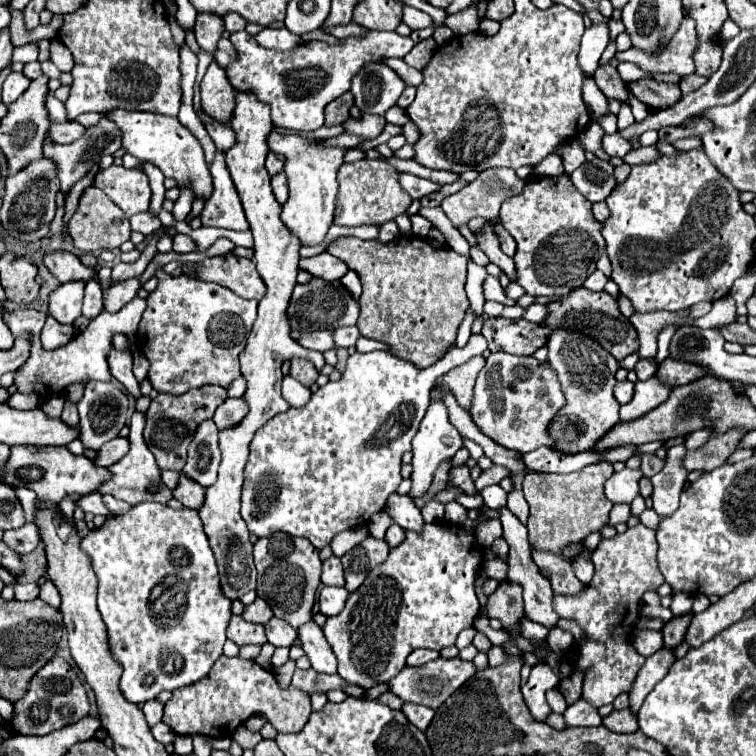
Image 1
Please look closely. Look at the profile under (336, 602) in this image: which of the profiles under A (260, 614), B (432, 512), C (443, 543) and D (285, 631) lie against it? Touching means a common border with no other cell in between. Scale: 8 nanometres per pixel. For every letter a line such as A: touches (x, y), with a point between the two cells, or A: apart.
A: apart
B: apart
C: touches (343, 608)
D: apart

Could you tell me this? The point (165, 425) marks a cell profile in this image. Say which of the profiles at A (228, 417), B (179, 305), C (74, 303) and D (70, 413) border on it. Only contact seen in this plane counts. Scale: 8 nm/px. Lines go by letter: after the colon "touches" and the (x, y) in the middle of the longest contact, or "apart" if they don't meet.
A: touches (217, 407)
B: touches (192, 388)
C: apart
D: apart

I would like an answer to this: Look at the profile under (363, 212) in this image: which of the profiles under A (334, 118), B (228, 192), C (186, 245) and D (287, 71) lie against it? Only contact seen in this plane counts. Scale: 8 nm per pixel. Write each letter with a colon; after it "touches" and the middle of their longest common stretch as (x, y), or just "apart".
A: apart
B: apart
C: apart
D: apart

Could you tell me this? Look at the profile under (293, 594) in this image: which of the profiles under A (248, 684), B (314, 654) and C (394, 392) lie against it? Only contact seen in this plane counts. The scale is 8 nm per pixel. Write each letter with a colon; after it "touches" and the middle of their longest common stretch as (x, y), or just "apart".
A: apart
B: touches (304, 624)
C: touches (294, 535)

